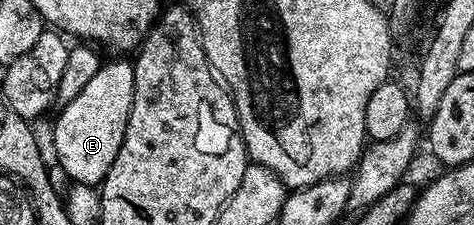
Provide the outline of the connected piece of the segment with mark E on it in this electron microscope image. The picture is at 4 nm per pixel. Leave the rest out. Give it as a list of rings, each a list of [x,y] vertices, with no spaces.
[[[108,60],[99,68],[97,75],[81,95],[73,99],[73,103],[62,106],[58,110],[59,118],[55,121],[55,157],[61,167],[65,167],[68,178],[77,185],[102,186],[103,180],[109,175],[109,167],[113,167],[113,159],[117,159],[117,151],[121,151],[121,139],[125,139],[125,127],[129,119],[129,111],[133,107],[133,83],[135,82],[135,67],[130,60]]]

